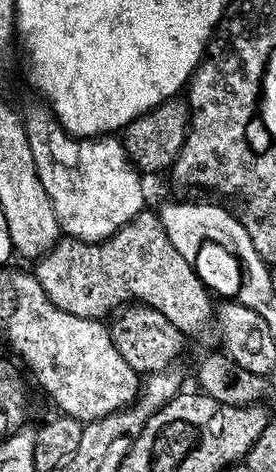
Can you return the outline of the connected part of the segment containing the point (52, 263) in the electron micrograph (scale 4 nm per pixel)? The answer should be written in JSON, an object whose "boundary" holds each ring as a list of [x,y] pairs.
{"boundary":[[[143,211],[136,214],[127,225],[103,241],[77,241],[75,237],[63,236],[48,252],[37,258],[35,265],[38,266],[33,266],[32,272],[45,295],[61,311],[71,312],[72,315],[102,319],[106,312],[109,314],[134,302],[160,311],[160,315],[164,315],[164,319],[168,319],[168,323],[172,323],[187,338],[202,337],[209,329],[215,328],[216,305],[210,302],[212,293],[198,278],[195,266],[186,261],[184,255],[172,247],[172,243],[168,243],[168,235],[157,212]]]}

